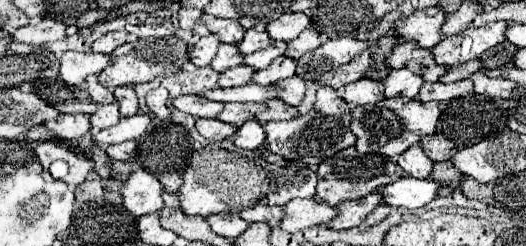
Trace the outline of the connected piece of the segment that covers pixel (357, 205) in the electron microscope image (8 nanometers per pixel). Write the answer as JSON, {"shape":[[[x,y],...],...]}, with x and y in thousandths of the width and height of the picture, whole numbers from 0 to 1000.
{"shape":[[[709,780],[686,813],[656,813],[656,821],[641,829],[641,878],[618,919],[629,935],[671,927],[671,919],[686,911],[686,894],[721,829],[724,829],[724,797],[717,780]]]}

